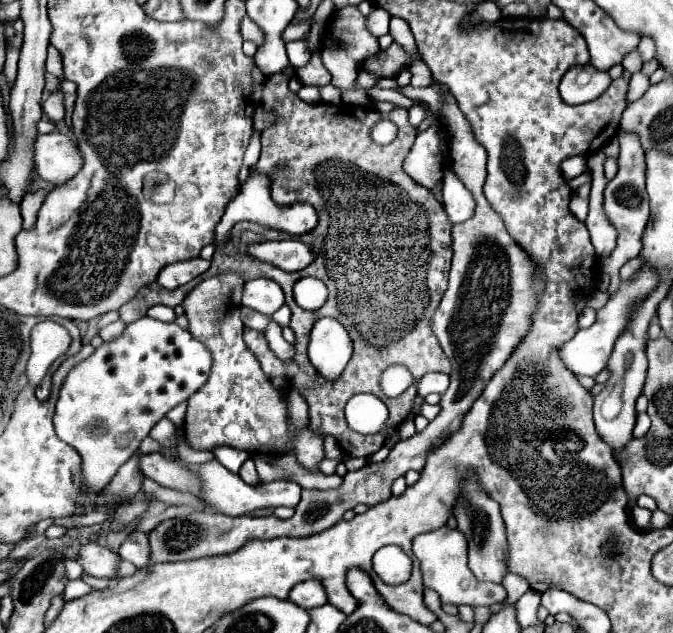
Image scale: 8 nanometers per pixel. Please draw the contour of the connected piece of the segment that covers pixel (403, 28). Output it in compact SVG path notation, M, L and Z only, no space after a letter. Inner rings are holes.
M393 16L393 20L391 20L391 32L389 32L389 34L391 34L391 36L393 36L393 40L395 40L395 42L399 42L407 52L411 52L411 54L415 54L415 52L417 52L415 40L413 40L411 30L409 30L409 24L407 24L403 18Z

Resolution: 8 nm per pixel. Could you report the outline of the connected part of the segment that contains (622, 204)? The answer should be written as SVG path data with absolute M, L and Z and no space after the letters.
M619 132L617 134L619 144L621 144L621 154L619 154L619 170L615 174L615 178L607 184L605 188L605 214L609 216L611 224L617 228L619 238L617 238L617 248L611 252L609 258L601 260L601 268L603 272L607 272L611 276L611 284L619 284L619 270L621 266L629 260L639 256L641 248L643 248L643 232L649 220L649 196L645 192L645 176L643 176L643 148L641 142L637 138L635 132Z

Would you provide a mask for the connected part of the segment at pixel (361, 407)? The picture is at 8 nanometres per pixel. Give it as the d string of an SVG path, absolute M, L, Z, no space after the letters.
M357 394L345 408L347 424L359 434L383 434L385 446L393 448L399 440L397 430L389 428L387 406L373 394Z

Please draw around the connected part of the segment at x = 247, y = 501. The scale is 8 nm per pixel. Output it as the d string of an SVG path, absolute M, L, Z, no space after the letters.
M217 460L209 462L209 464L201 464L201 466L189 466L193 472L197 472L203 480L203 494L199 496L203 502L207 502L215 512L227 514L227 516L243 516L249 514L253 510L261 510L261 508L277 508L277 506L289 506L295 508L299 504L299 494L301 494L301 486L291 482L291 480L275 480L275 482L267 482L267 484L259 484L259 486L249 486L243 484L243 480L229 472L227 468L223 468Z

